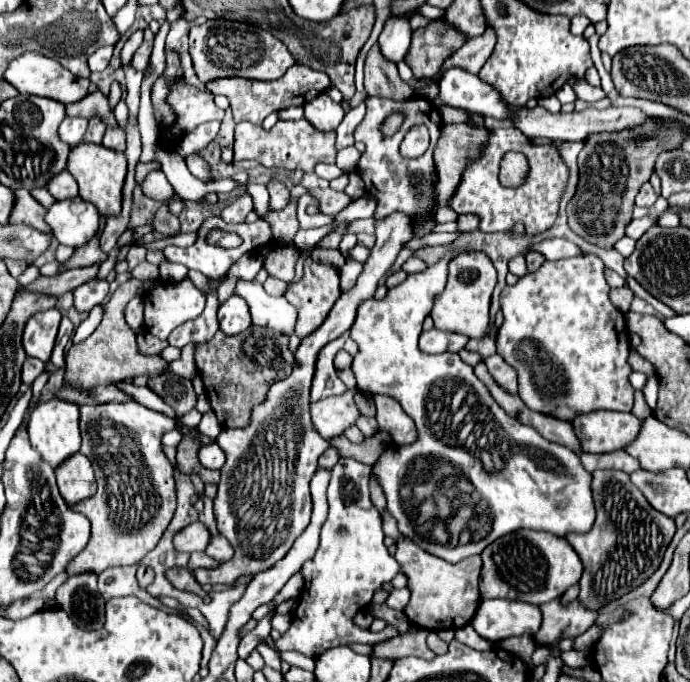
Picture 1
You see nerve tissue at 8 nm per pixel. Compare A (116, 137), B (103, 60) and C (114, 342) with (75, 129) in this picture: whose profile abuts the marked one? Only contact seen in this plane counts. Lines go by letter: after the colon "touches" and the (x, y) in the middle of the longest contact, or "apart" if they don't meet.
A: apart
B: apart
C: apart

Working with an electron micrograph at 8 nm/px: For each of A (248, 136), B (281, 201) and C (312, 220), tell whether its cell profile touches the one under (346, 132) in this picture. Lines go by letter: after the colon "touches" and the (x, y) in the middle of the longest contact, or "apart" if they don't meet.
A: touches (334, 142)
B: apart
C: apart

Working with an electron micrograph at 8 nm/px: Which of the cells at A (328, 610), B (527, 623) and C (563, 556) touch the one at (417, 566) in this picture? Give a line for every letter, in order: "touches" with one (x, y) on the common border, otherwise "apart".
A: touches (398, 563)
B: touches (476, 611)
C: touches (479, 577)

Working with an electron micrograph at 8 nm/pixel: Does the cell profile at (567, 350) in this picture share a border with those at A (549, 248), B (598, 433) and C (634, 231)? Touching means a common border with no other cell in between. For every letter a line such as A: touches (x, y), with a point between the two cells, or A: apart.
A: touches (564, 258)
B: touches (602, 409)
C: apart

